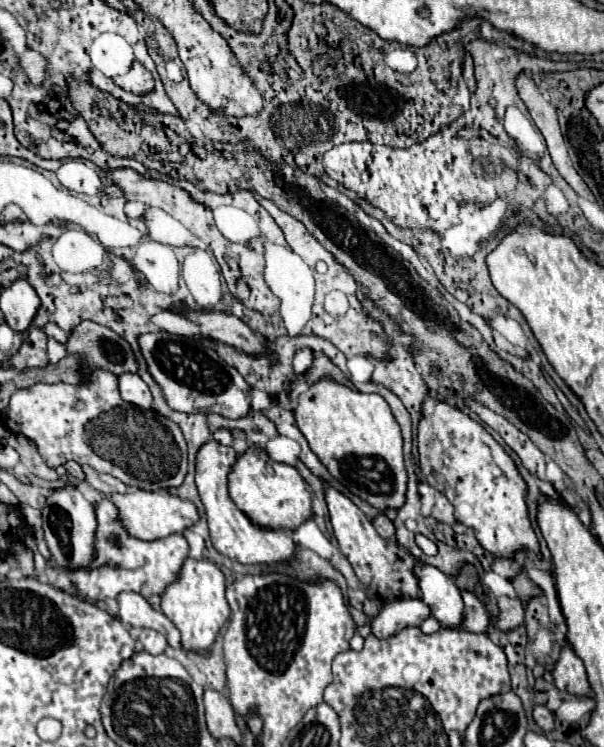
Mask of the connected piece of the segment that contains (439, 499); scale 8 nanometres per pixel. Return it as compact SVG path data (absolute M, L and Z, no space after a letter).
M435 491L435 507L433 507L433 517L445 525L449 525L455 533L467 533L467 527L459 523L453 517L453 505L447 501L447 497L439 491Z

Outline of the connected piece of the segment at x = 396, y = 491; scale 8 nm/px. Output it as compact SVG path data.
M321 379L299 395L295 421L311 451L349 493L367 501L381 513L387 509L401 509L407 491L403 437L383 397L359 393L331 379Z

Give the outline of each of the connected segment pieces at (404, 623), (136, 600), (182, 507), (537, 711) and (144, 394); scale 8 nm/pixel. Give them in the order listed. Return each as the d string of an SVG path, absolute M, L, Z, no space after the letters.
M401 599L383 605L379 615L371 621L371 629L377 639L385 639L397 635L401 629L419 627L429 615L431 611L421 599Z
M119 593L117 603L119 603L119 617L125 625L155 629L167 637L171 647L181 649L179 643L181 639L175 625L161 611L155 611L145 597L141 597L139 593Z
M135 491L125 495L113 493L109 501L117 507L117 521L127 529L131 537L137 537L141 541L155 541L171 533L183 533L199 519L197 507L191 501L171 495L169 491Z
M533 705L533 719L535 723L543 729L543 731L551 731L553 725L555 725L555 719L553 719L553 713L543 707L543 705Z
M133 373L119 375L119 391L123 401L143 409L151 409L151 403L153 403L151 391L139 375L133 375Z

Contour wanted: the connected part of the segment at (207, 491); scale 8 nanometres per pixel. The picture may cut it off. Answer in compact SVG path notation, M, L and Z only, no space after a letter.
M209 439L197 453L197 489L199 497L205 505L207 523L209 523L209 537L213 547L243 565L277 565L277 563L291 563L297 553L297 545L291 535L283 531L269 531L253 525L231 501L227 491L227 475L235 465L235 451L231 447L223 447L217 441Z

